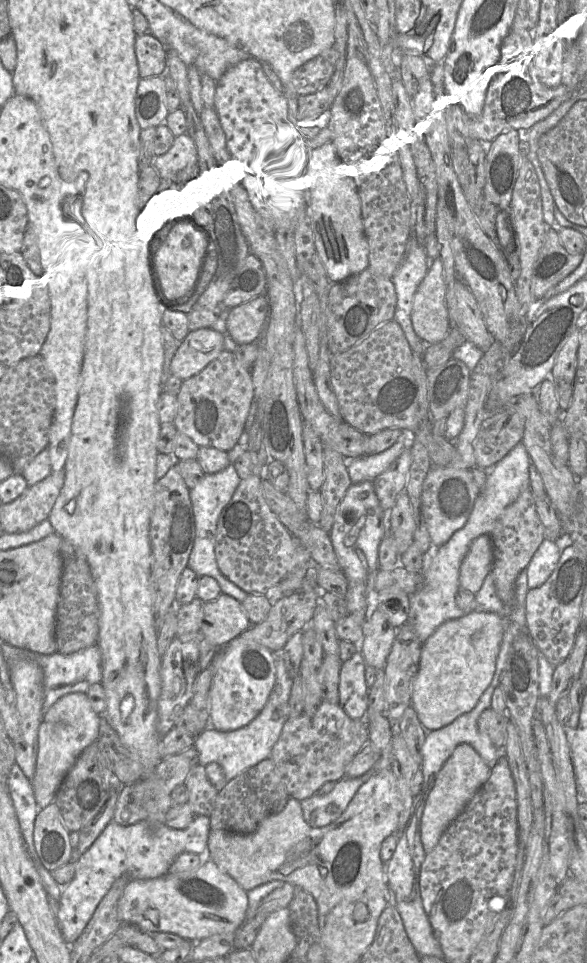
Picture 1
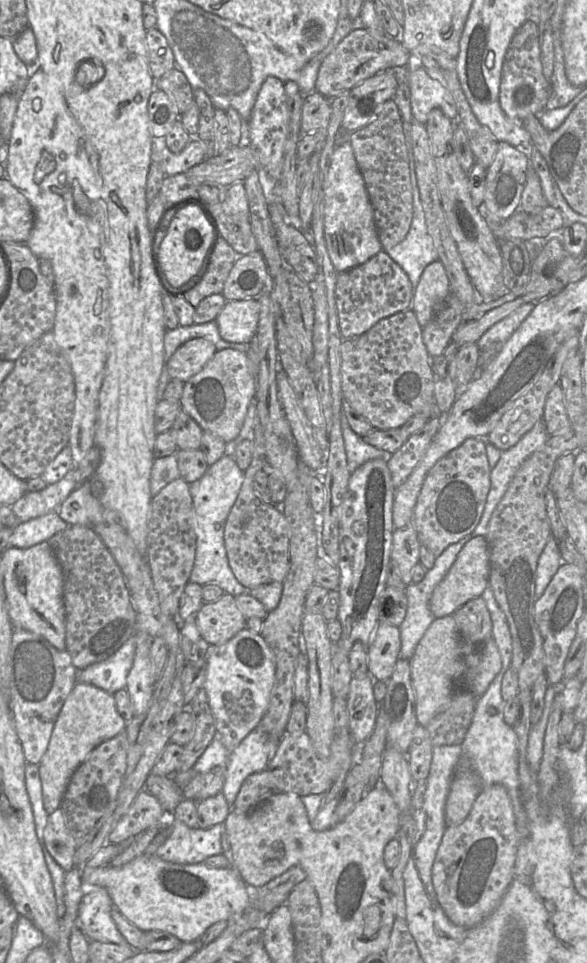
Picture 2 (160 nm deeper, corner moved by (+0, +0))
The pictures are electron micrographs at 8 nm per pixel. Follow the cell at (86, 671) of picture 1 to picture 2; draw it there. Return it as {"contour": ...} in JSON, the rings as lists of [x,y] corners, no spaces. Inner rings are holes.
{"contour":[[[134,635],[103,662],[77,670],[77,682],[92,684],[110,694],[126,688],[136,651]]]}

